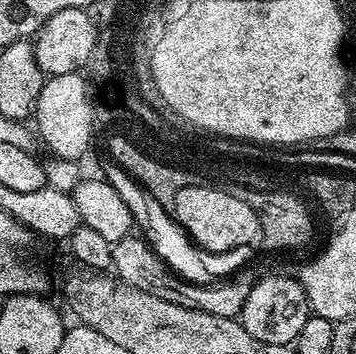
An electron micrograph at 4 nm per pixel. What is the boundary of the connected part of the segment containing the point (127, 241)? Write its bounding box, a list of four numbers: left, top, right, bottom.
[111,233,251,319]

